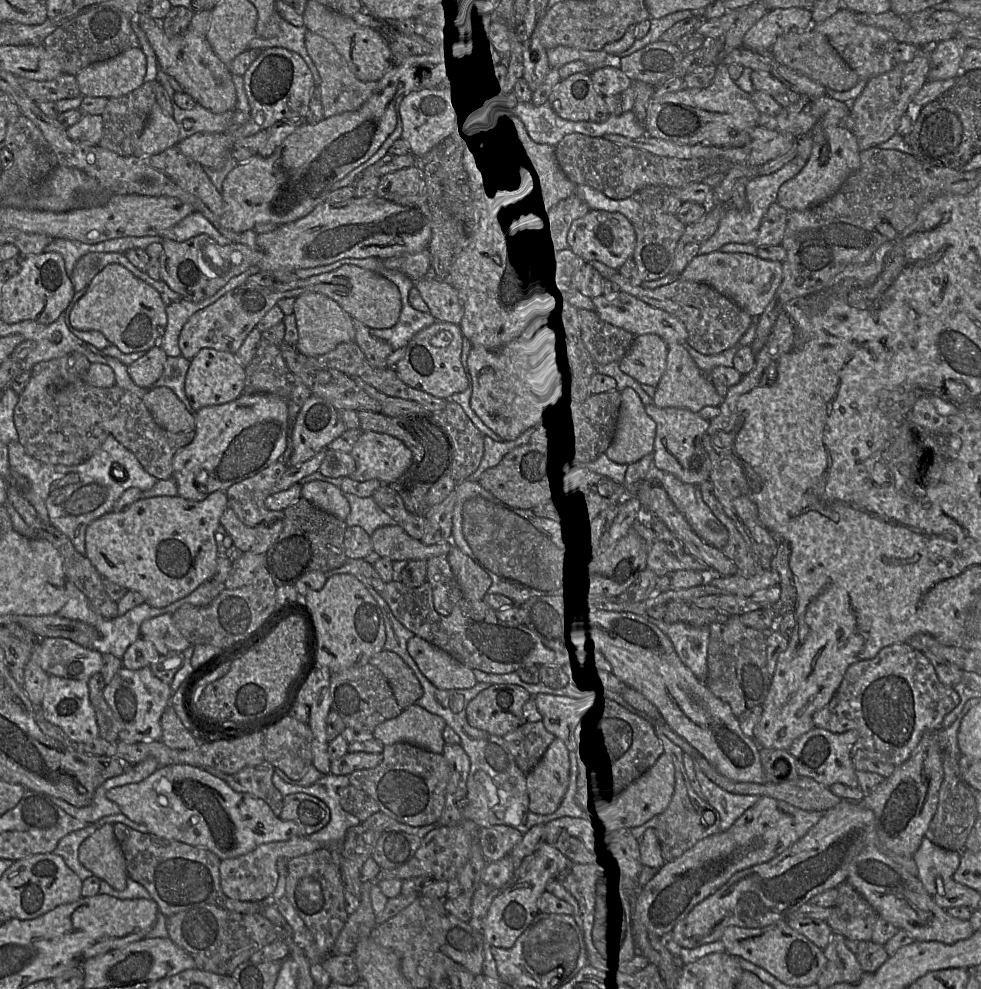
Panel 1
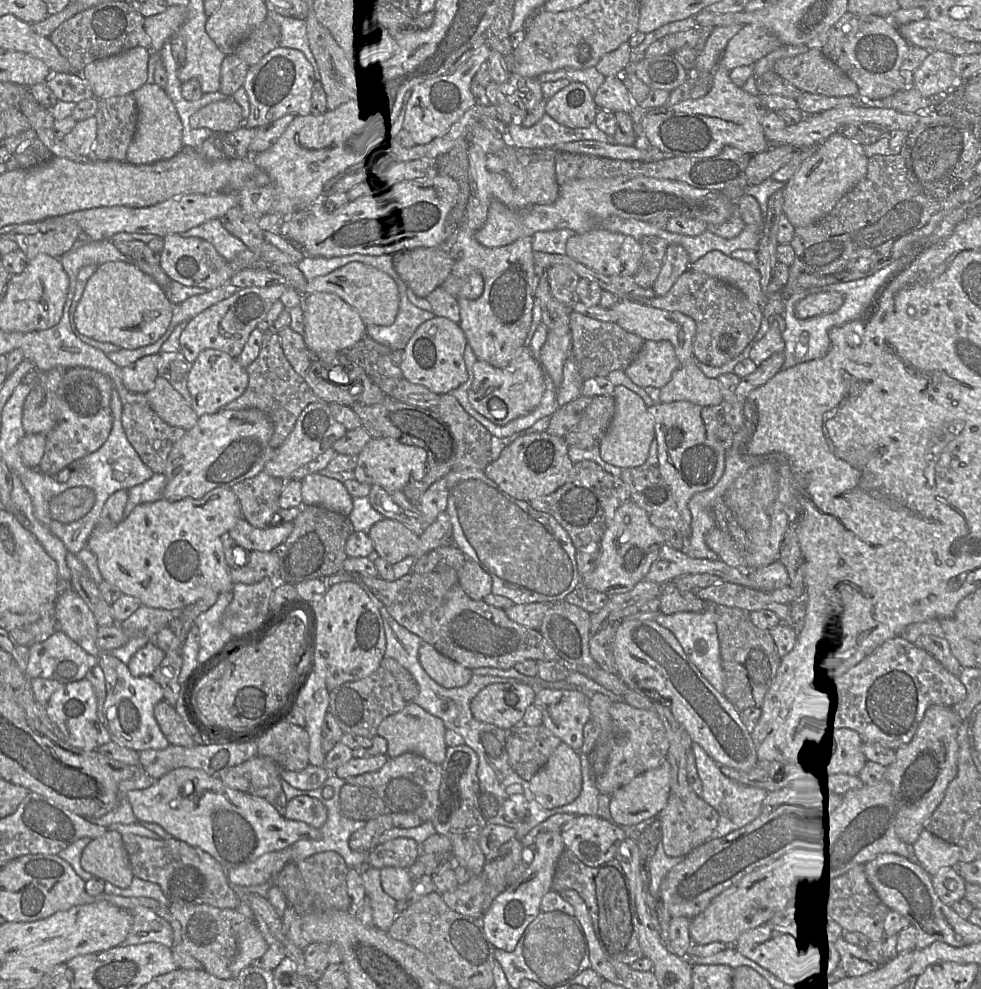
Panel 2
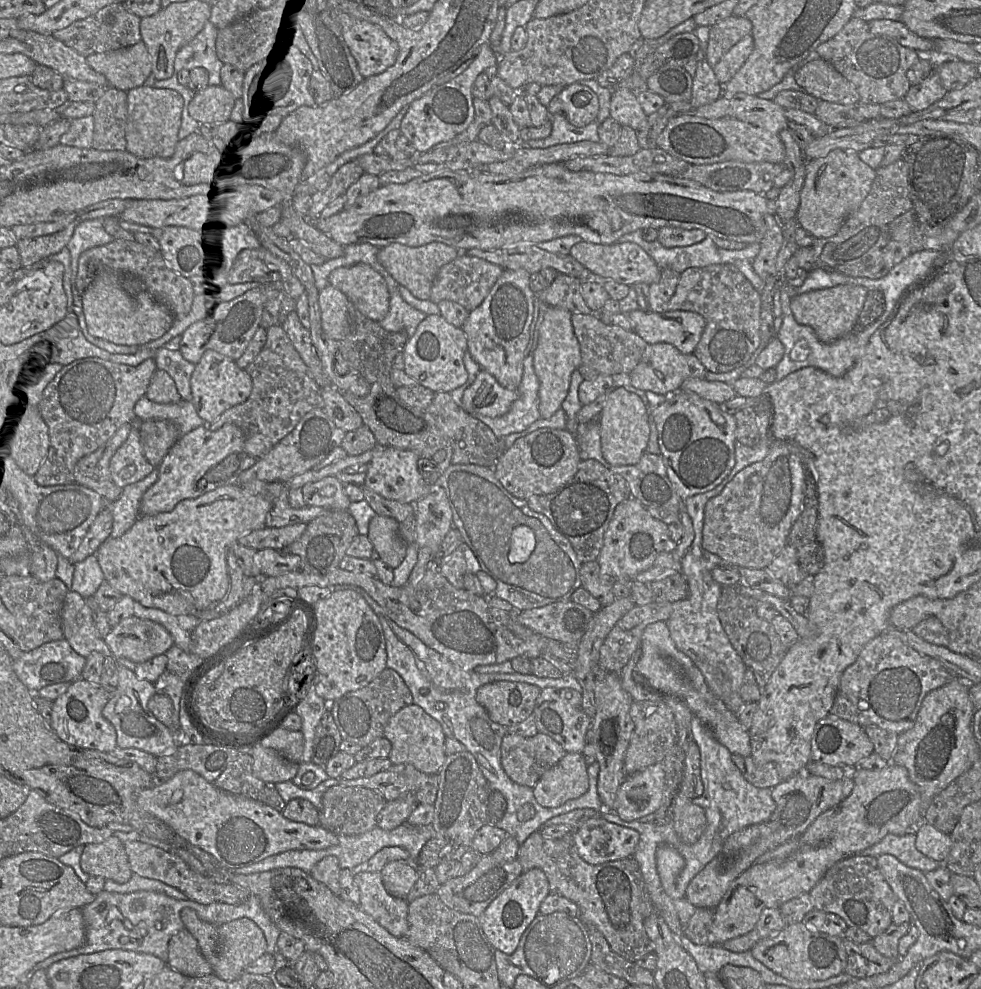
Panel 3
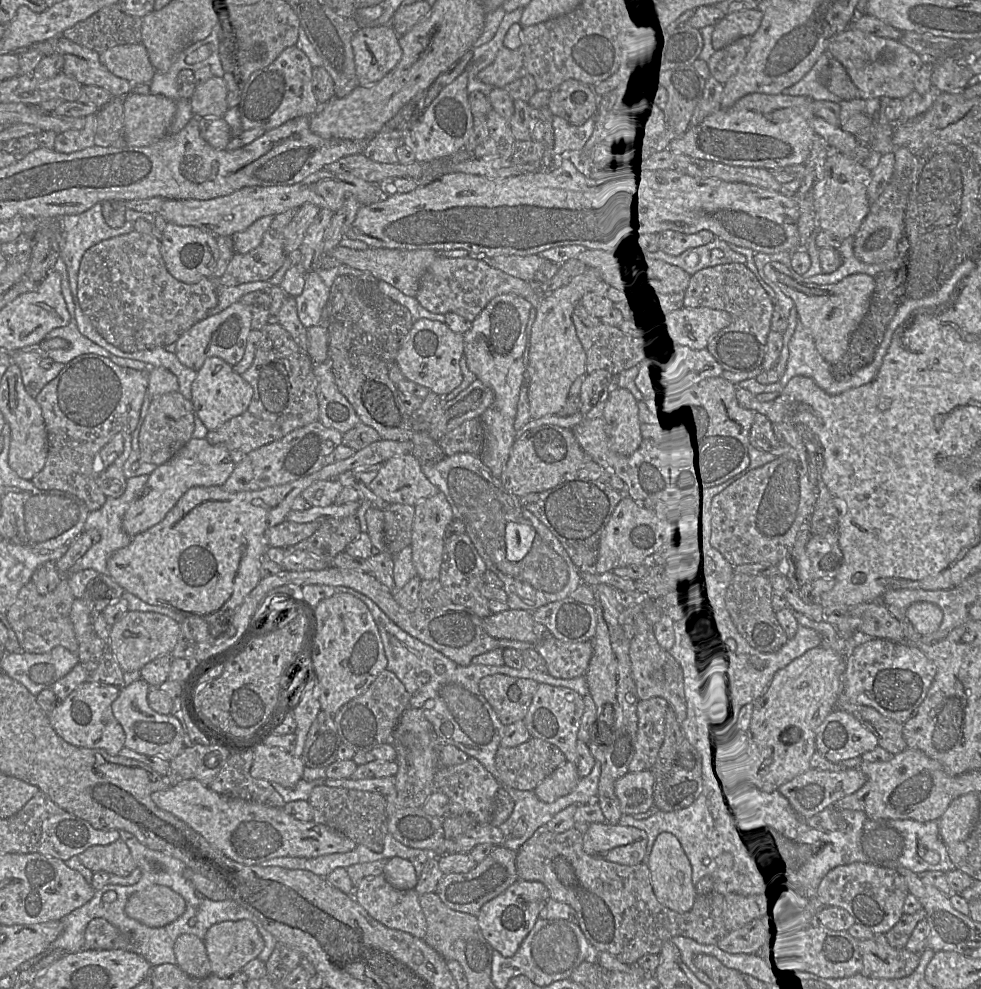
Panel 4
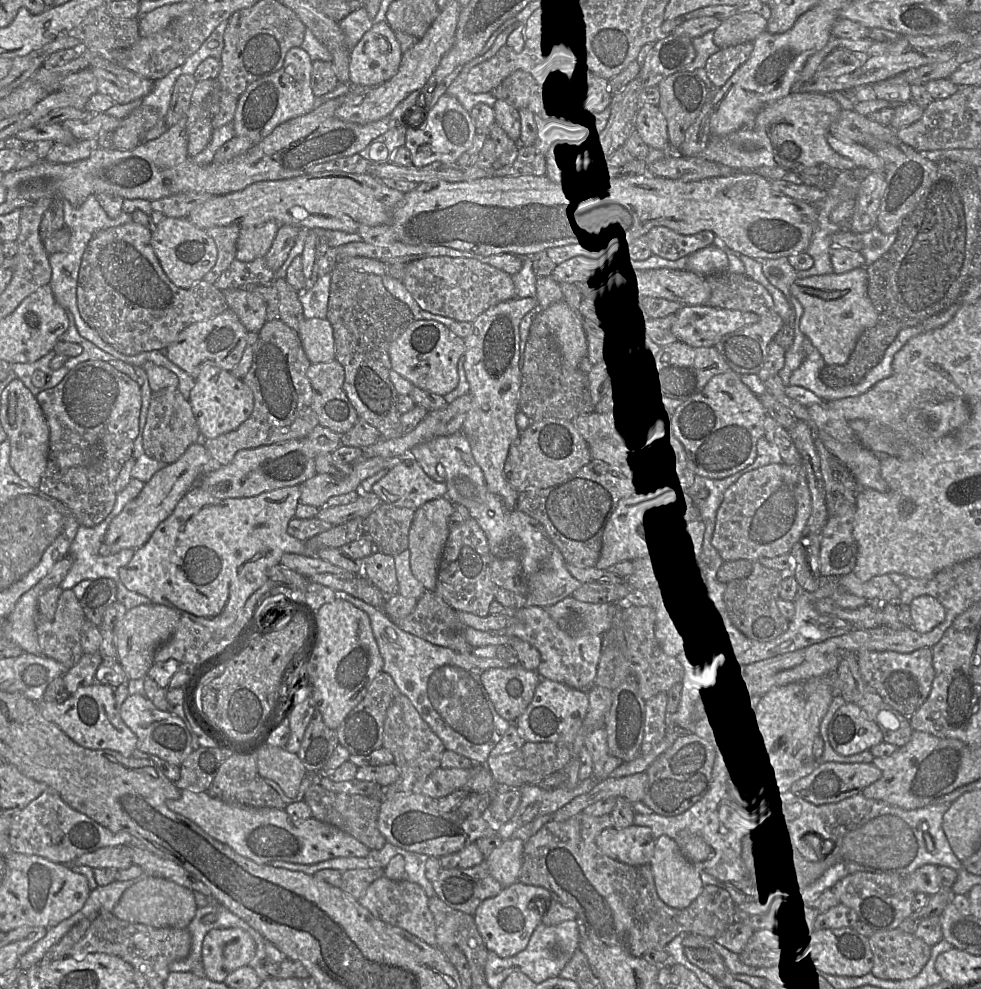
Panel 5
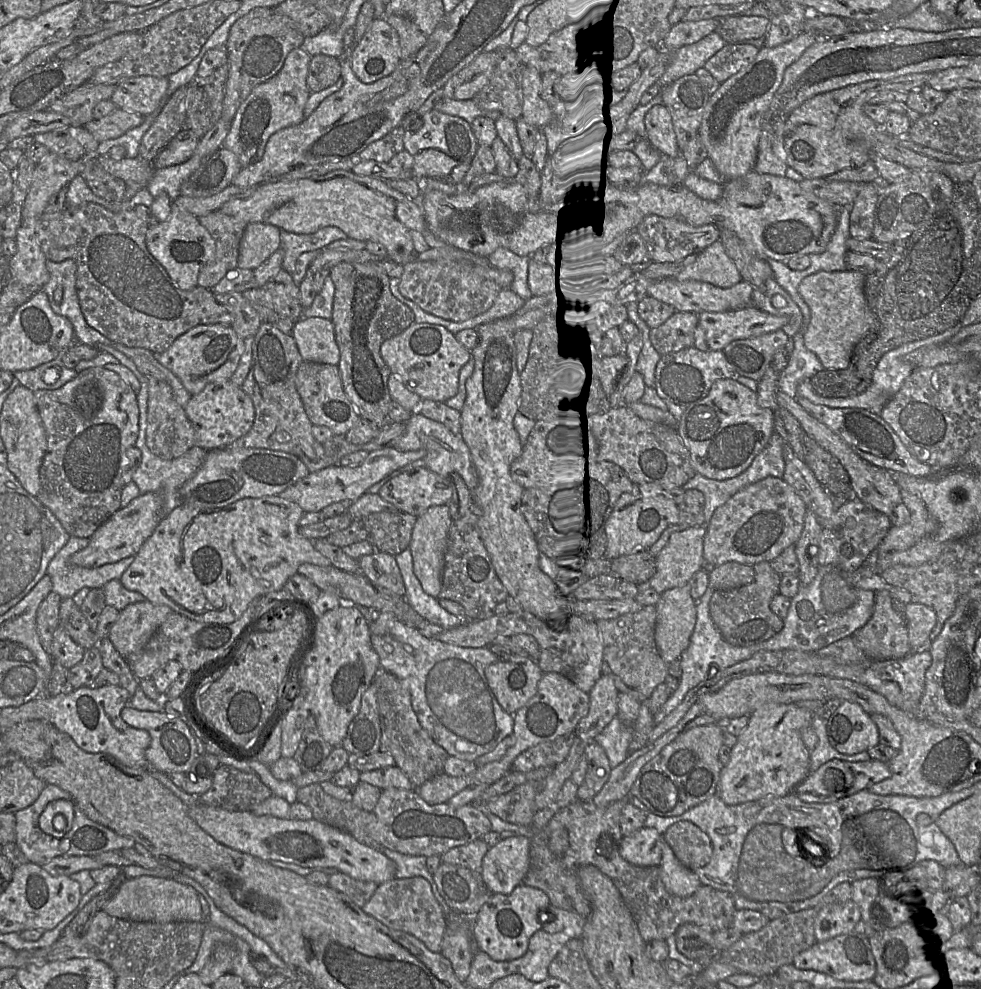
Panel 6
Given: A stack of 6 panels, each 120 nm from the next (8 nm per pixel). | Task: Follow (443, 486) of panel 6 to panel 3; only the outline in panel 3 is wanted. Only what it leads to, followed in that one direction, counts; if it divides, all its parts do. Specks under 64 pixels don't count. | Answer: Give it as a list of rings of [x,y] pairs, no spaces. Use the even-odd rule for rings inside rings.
[[[376,447],[376,453],[368,464],[364,485],[386,499],[411,504],[429,494],[433,486],[419,472],[418,456],[414,452],[392,447]]]

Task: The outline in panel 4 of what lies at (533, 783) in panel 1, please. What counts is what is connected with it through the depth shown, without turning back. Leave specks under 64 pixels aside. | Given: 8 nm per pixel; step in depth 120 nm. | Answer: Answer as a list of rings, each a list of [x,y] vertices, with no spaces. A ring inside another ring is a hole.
[[[566,761],[546,777],[534,792],[541,801],[552,803],[572,792],[580,779],[577,765]]]

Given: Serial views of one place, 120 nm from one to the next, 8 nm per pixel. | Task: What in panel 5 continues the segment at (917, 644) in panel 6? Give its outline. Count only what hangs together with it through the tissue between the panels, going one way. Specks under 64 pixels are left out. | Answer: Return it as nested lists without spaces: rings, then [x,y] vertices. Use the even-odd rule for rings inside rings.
[[[920,596],[909,605],[912,628],[918,633],[927,633],[941,624],[946,611],[941,603],[931,596]]]

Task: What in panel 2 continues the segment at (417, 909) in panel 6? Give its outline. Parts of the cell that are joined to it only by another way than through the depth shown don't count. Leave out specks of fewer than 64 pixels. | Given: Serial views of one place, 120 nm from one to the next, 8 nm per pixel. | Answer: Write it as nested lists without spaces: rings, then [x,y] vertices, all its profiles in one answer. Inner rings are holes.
[[[370,867],[360,876],[363,880],[365,896],[371,904],[374,926],[387,932],[398,915],[396,901],[384,892],[379,869]]]

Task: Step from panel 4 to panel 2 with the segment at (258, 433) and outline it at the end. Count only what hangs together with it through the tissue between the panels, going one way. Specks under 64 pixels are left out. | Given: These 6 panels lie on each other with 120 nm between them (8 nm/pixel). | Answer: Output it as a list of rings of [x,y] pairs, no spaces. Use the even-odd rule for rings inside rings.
[[[265,331],[258,357],[246,367],[248,386],[237,399],[223,409],[243,410],[258,409],[272,421],[274,431],[269,445],[278,448],[292,432],[296,421],[305,407],[321,401],[304,379],[299,376],[284,355],[278,333]]]

